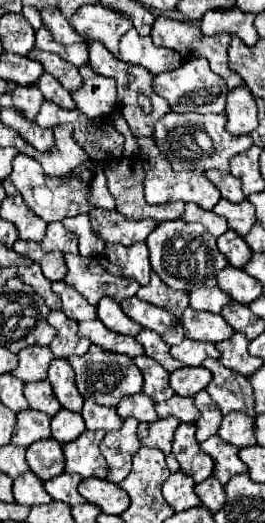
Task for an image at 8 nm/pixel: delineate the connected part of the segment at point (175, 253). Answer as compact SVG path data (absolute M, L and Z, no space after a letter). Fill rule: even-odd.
M169 220L157 224L157 228L145 240L151 252L151 266L153 272L171 288L191 292L197 288L215 288L217 286L217 272L223 270L229 262L219 252L215 238L205 234L201 224L187 224L183 220Z

